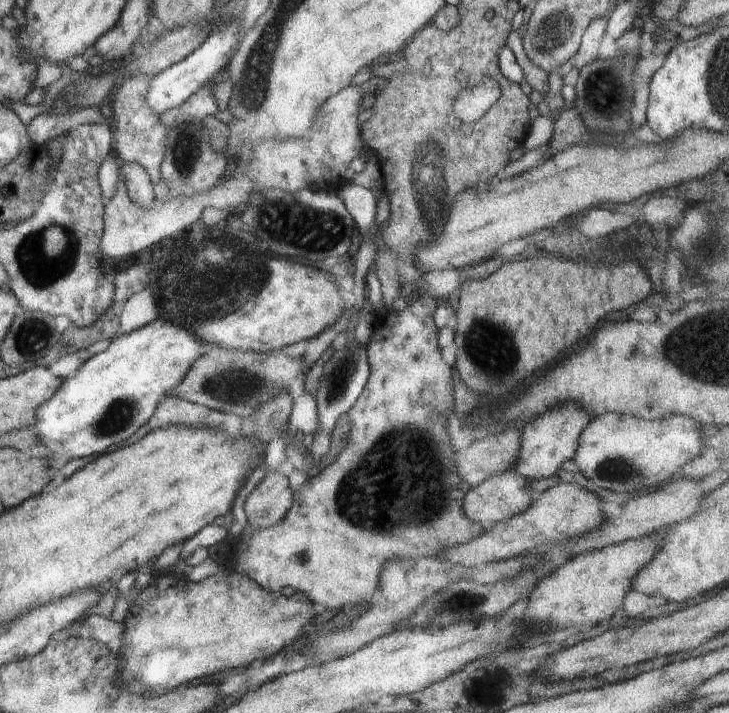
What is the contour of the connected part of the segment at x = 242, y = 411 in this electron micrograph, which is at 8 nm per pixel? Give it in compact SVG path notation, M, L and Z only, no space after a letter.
M211 346L201 360L193 365L174 394L188 402L204 404L220 412L238 415L241 419L257 413L263 405L280 393L288 393L294 380L305 383L307 370L305 358L292 357L282 349L269 353L252 352L244 349Z

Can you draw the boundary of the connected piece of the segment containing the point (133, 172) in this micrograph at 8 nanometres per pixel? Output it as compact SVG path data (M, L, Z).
M123 163L120 167L128 196L138 206L149 209L153 205L158 190L151 183L147 170L144 170L140 163Z

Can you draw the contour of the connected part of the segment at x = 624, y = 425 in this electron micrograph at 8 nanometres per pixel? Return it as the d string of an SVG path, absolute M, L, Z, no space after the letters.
M606 412L582 431L572 460L579 472L600 488L630 496L646 495L657 491L681 466L698 458L704 448L702 426L686 415L646 420Z

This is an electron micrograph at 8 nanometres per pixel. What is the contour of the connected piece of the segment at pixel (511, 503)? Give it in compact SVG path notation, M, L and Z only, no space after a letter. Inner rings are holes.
M512 470L487 478L482 484L470 488L462 504L465 515L487 530L523 513L531 502L530 480L526 480L521 474Z

